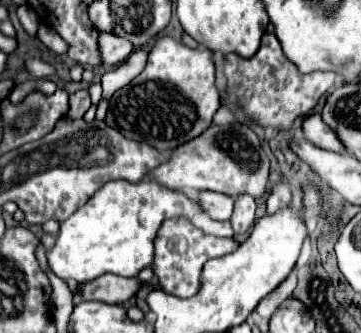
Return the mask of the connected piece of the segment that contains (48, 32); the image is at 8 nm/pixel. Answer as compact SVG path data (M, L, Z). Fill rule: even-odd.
M41 24L39 26L39 32L37 32L37 38L49 48L49 50L53 50L55 54L59 54L59 56L63 56L63 54L67 54L67 48L69 48L69 44L51 28L51 26L47 26L47 24Z

